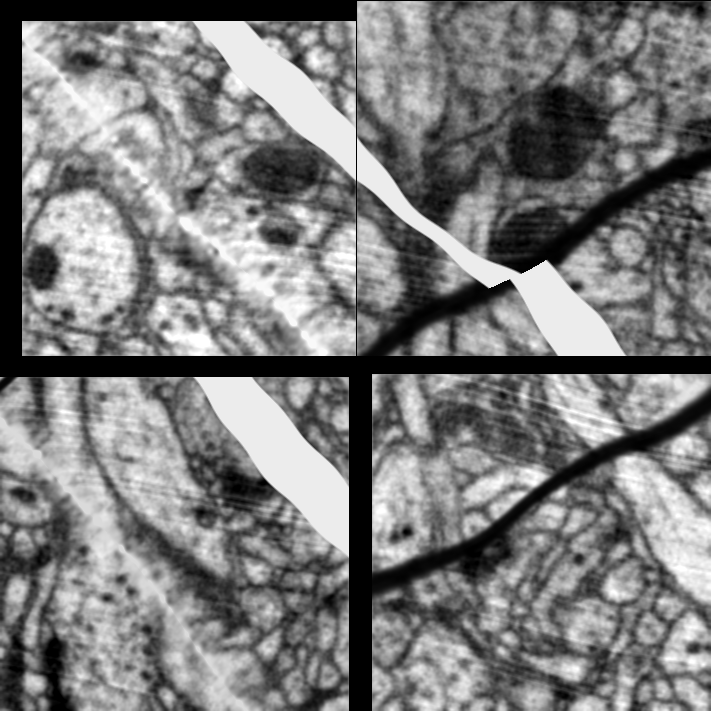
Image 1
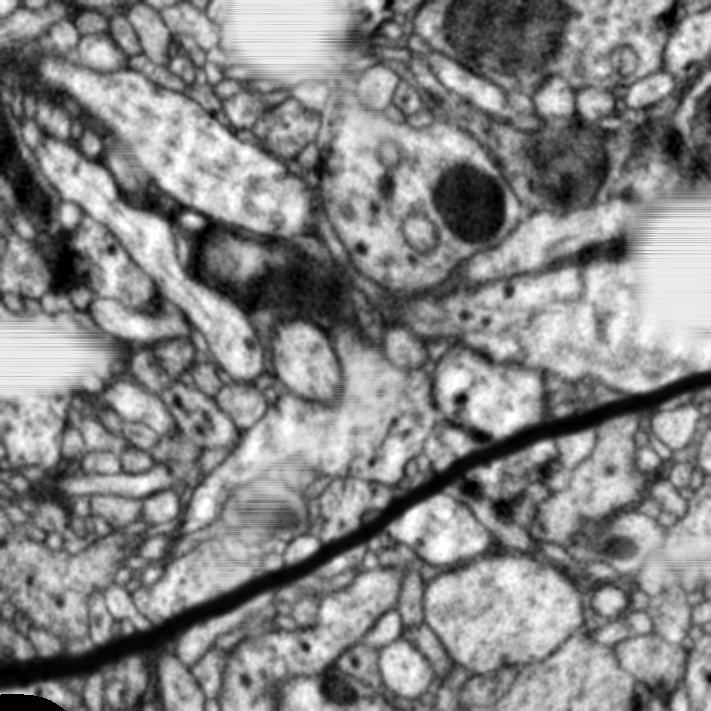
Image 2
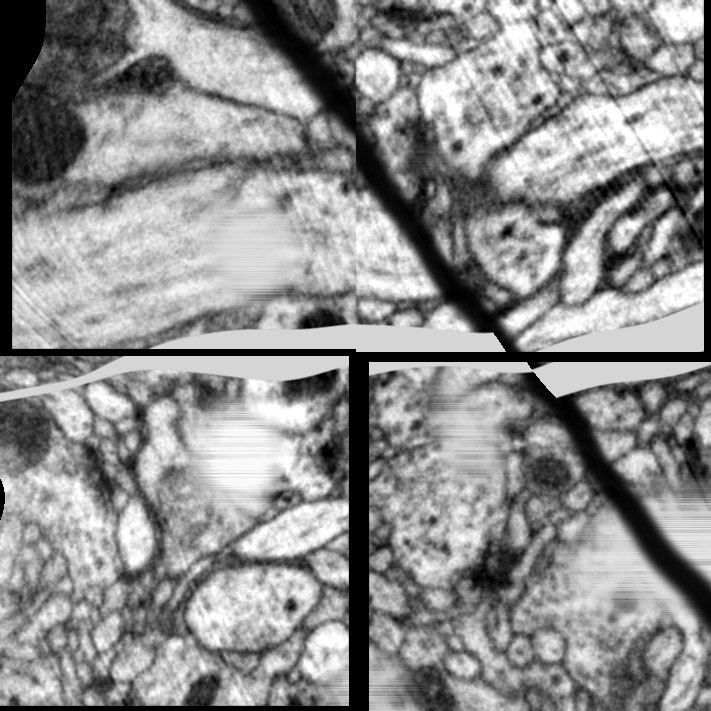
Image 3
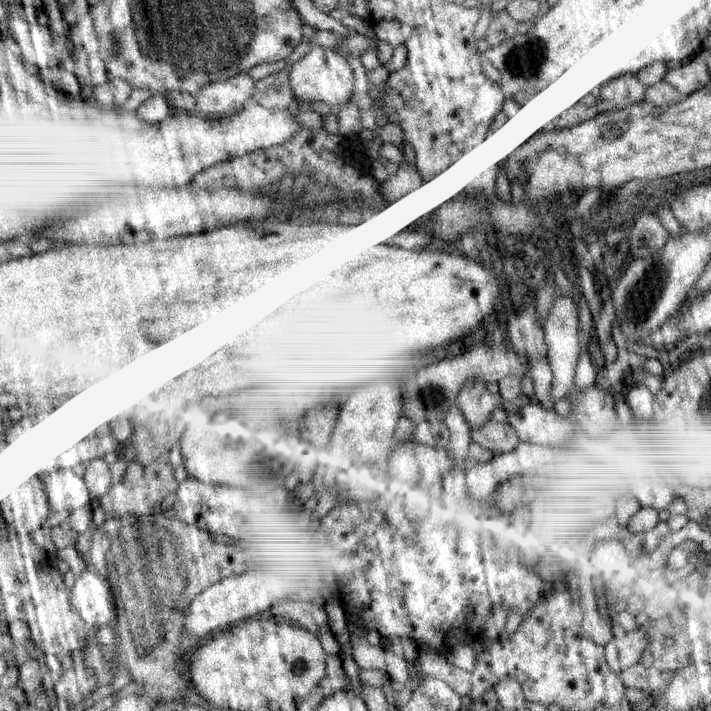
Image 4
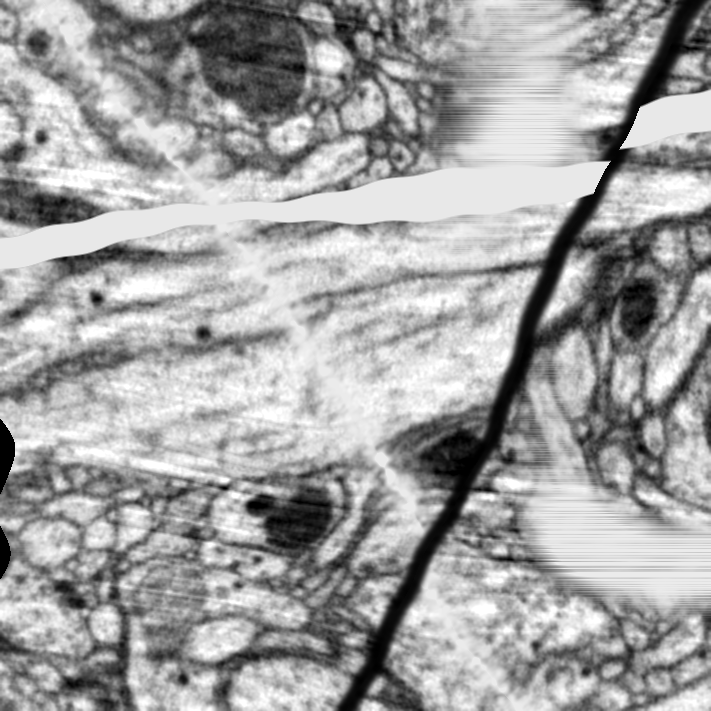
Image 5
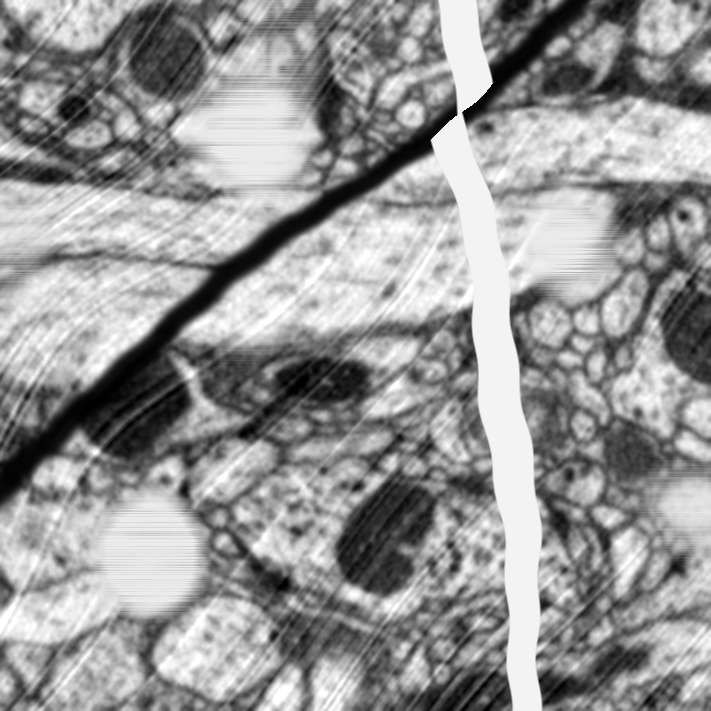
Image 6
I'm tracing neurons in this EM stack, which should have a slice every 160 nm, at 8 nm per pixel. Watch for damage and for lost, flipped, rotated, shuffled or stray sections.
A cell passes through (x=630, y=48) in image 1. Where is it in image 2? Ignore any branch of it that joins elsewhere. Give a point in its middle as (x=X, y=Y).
(x=647, y=91)

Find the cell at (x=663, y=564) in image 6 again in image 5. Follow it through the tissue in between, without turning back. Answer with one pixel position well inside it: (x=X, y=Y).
(x=686, y=640)

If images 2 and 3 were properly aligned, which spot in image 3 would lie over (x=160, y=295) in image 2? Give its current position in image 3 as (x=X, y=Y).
(x=583, y=290)

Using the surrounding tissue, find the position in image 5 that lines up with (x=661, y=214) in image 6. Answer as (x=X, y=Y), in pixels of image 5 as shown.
(x=710, y=258)

